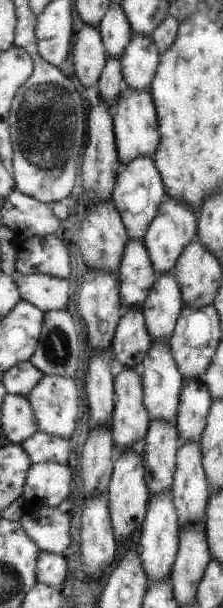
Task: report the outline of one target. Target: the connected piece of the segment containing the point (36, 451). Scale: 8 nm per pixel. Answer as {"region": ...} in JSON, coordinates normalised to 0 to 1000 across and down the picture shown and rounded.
{"region":[[[184,709],[103,727],[94,737],[121,743],[143,763],[197,760],[300,763],[300,753],[318,747],[318,734],[309,734],[309,727],[291,720],[229,717]]]}

